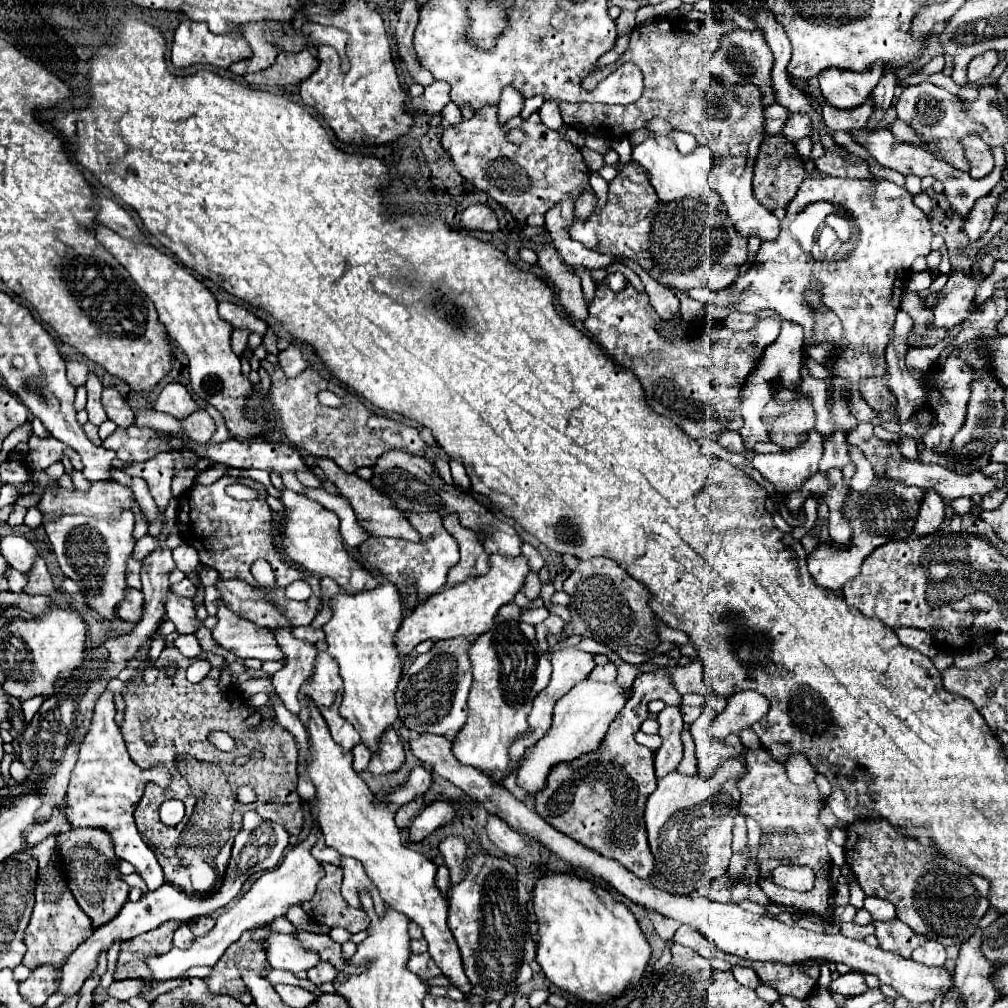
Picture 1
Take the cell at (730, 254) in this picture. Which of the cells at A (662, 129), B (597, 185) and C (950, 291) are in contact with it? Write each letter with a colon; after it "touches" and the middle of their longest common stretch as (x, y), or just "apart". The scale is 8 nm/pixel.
A: touches (674, 199)
B: touches (605, 200)
C: apart

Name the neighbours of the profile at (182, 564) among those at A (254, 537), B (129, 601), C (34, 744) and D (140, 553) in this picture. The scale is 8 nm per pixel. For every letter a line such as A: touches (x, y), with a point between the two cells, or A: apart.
A: touches (195, 549)
B: apart
C: touches (173, 559)
D: apart

